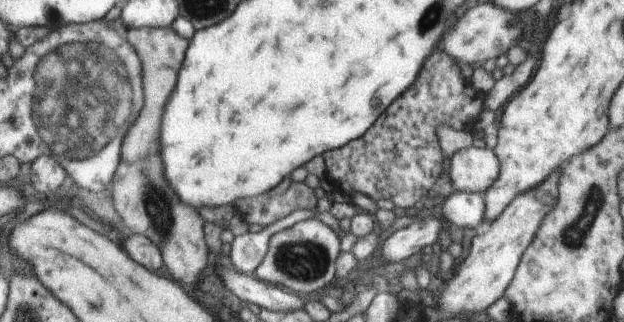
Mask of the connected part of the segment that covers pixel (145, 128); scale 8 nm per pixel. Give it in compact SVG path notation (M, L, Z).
M170 25L165 28L128 28L122 31L125 40L135 49L141 58L141 84L143 87L143 104L134 125L126 132L121 141L119 162L113 176L113 205L122 217L124 225L133 234L140 231L152 246L156 244L162 252L163 263L176 281L192 285L197 283L206 269L209 254L205 243L203 223L205 220L199 211L184 203L170 189L170 183L162 175L162 157L160 157L160 127L165 107L174 91L182 62L190 40L178 35Z

